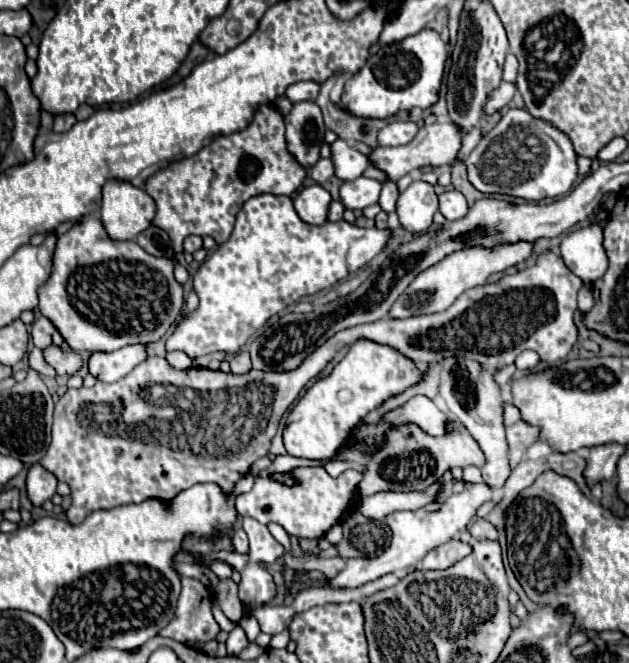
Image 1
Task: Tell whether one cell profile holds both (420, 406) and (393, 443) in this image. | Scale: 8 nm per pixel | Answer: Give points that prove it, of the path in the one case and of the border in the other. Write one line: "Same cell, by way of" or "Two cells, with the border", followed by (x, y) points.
Two cells, with the border (398, 427), (406, 424), (417, 424), (429, 435), (443, 436), (443, 433), (446, 433), (448, 418)

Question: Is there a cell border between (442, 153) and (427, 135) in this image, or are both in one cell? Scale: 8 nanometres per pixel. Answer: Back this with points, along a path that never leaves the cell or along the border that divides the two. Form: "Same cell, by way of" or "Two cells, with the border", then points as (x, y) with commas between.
Same cell, by way of (434, 143)

